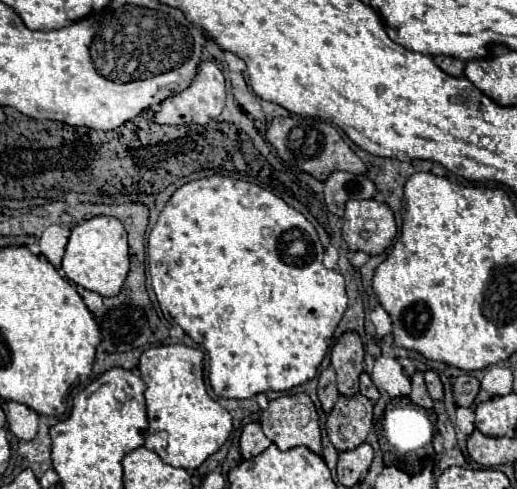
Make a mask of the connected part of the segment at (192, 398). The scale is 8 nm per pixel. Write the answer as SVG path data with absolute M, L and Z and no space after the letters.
M157 345L139 357L139 373L147 385L145 401L147 401L147 419L149 431L145 439L145 447L155 451L163 463L171 467L183 469L197 469L209 455L213 455L229 437L233 425L231 415L223 409L217 401L207 395L205 381L203 381L203 351L187 345Z

